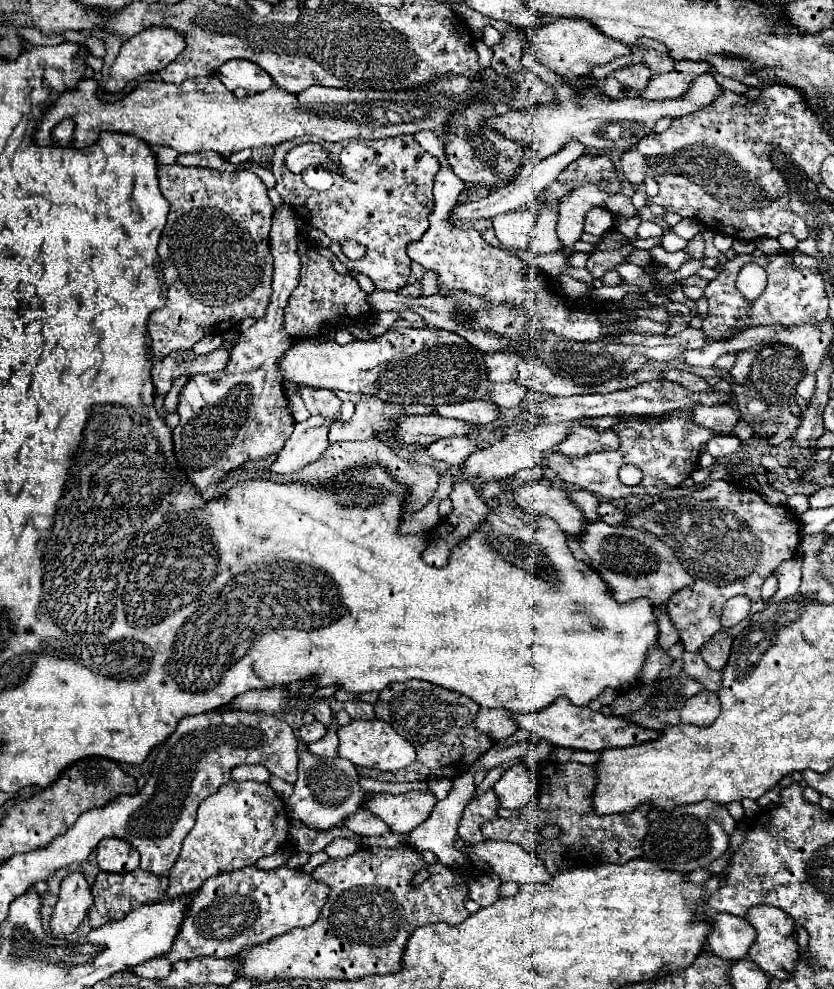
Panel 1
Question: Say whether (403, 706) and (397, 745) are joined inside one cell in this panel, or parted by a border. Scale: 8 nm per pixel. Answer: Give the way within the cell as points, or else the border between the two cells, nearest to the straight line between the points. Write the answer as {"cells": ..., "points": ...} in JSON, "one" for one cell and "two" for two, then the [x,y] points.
{"cells":"two","points":[[416,753],[415,746],[411,742],[403,735],[400,735],[395,727],[382,720]]}

